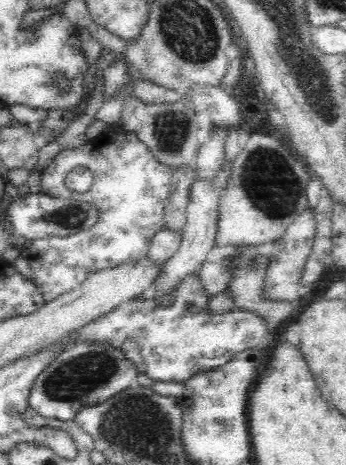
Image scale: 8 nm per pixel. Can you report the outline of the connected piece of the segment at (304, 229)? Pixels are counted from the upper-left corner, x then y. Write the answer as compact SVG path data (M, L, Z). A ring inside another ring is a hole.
M307 207L302 213L299 213L292 223L287 225L286 231L282 237L275 239L271 255L268 257L266 269L266 289L264 294L266 298L276 300L294 301L300 295L301 278L305 271L306 261L316 239L316 210L314 207Z

